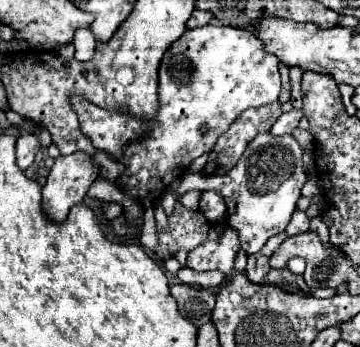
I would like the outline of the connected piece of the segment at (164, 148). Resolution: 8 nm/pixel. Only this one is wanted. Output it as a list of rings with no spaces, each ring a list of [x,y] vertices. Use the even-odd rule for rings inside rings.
[[[205,25],[197,29],[187,29],[163,55],[159,67],[159,113],[155,119],[141,119],[125,113],[109,113],[81,97],[79,93],[69,95],[69,103],[79,117],[81,131],[91,139],[93,147],[99,151],[107,151],[115,161],[125,165],[121,179],[115,185],[127,193],[127,197],[135,199],[139,205],[143,201],[157,201],[171,185],[171,181],[179,179],[185,169],[199,155],[211,151],[217,139],[231,127],[235,117],[239,117],[249,107],[261,107],[271,101],[277,101],[281,91],[279,77],[279,59],[275,55],[263,53],[261,41],[243,29],[227,27],[227,25]],[[201,125],[207,127],[207,135],[201,135]]]

